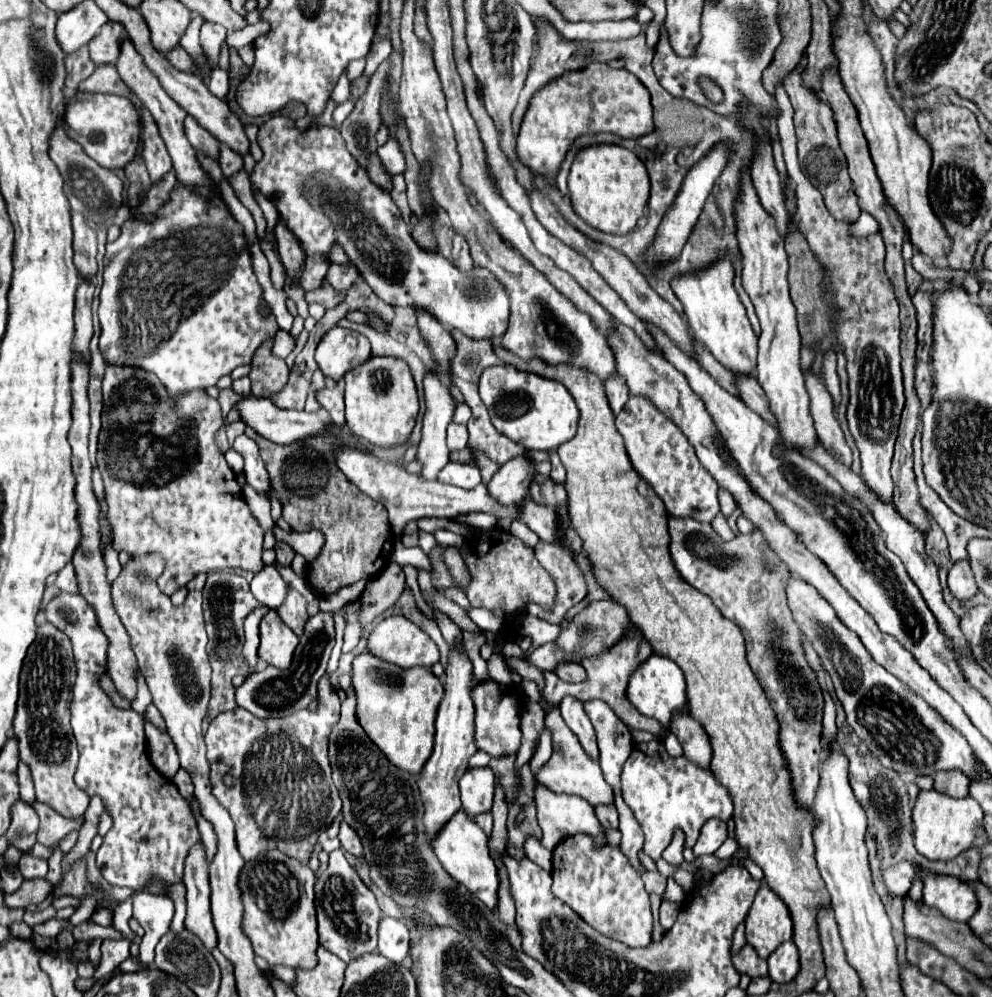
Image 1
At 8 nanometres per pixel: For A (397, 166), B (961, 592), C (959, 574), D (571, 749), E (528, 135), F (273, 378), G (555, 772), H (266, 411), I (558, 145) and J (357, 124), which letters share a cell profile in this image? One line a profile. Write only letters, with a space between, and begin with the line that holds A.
A
B C
D G
E I
F
H
J

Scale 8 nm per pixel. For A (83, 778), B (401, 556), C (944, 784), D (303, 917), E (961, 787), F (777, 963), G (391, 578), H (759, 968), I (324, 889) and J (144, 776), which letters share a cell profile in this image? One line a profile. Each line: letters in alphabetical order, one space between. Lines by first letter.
A J
B
C E
D
F
G
H
I

